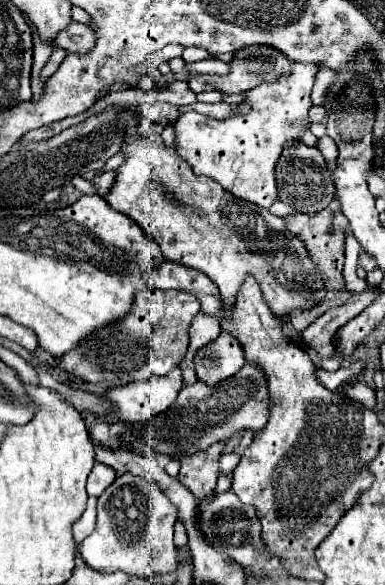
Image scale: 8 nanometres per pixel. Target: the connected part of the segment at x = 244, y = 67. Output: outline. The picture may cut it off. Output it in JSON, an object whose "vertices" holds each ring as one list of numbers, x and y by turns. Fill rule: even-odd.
{"vertices":[[245,48,235,54,235,60,229,64,231,72,227,76,207,76,199,74,191,78,189,88,193,92,219,90,219,92,245,92,263,82,273,82,277,74,289,70,289,60,271,48]]}

